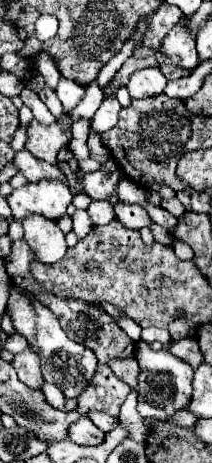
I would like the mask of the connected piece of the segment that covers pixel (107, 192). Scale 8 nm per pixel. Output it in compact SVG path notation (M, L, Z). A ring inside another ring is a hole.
M109 158L109 162L91 174L79 172L83 176L83 186L85 186L85 194L89 194L93 200L109 200L113 196L115 184L121 178L121 168L117 166L117 162L113 158Z

